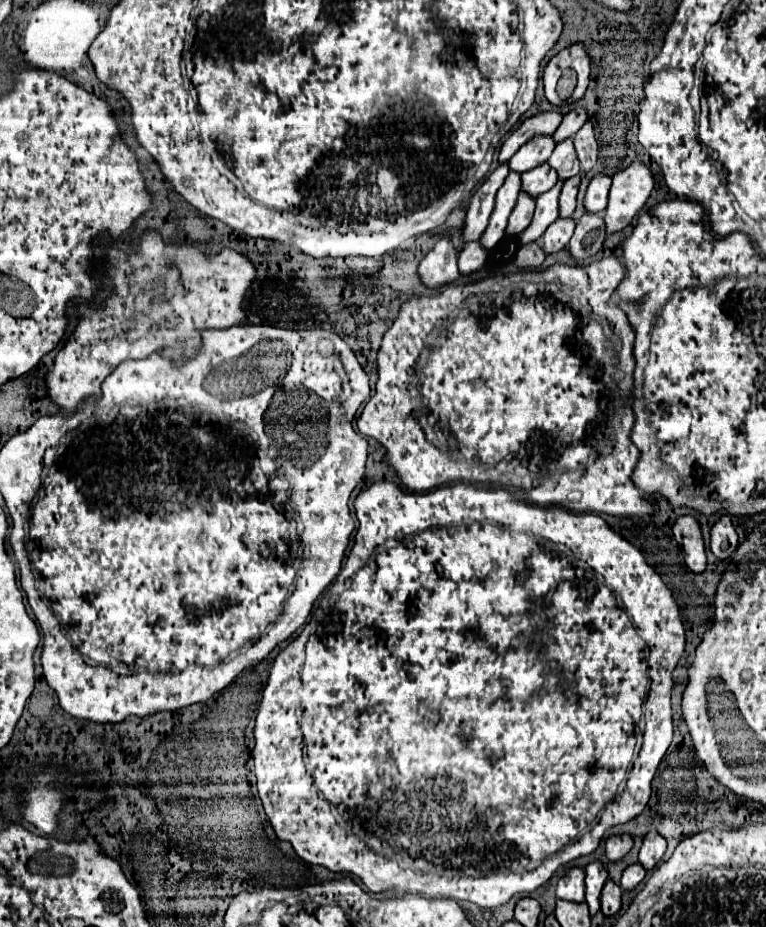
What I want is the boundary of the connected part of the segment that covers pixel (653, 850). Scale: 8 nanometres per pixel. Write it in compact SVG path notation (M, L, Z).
M650 830L648 836L644 838L644 844L640 848L640 864L644 870L652 870L656 868L656 864L662 860L666 852L666 840L662 836L658 836L656 830Z

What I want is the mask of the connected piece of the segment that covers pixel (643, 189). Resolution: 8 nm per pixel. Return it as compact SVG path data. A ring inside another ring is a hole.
M634 162L628 168L616 172L612 178L608 208L604 210L606 234L614 234L626 228L648 200L652 188L652 172L640 162Z

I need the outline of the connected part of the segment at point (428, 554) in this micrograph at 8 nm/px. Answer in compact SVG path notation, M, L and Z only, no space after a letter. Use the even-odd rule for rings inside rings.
M390 480L374 482L362 490L354 502L354 508L360 524L356 542L342 572L326 590L326 598L318 600L314 616L302 630L302 634L310 634L310 642L294 640L276 656L256 710L256 744L252 756L264 812L276 836L290 842L302 860L324 866L332 872L354 874L370 892L412 892L428 898L468 900L480 908L496 908L514 896L534 892L548 882L562 864L578 856L592 854L610 826L624 824L642 814L652 792L652 778L674 736L670 702L674 686L672 672L678 666L686 646L680 610L662 578L646 564L642 552L618 536L598 514L574 514L558 506L540 508L524 498L512 496L509 489L502 487L493 489L487 485L458 482L414 494ZM380 568L390 570L390 578L386 576L386 580L380 580ZM618 600L624 602L626 610L622 610ZM294 686L298 686L300 696L300 708L296 710L300 730L294 726L294 722L286 722L286 694L294 694ZM420 744L430 744L422 760ZM622 780L626 780L624 790L618 794ZM330 806L334 806L342 818L350 818L350 824L340 826L338 818L332 814L332 810L328 810ZM398 836L400 866L394 866L390 860L394 860L394 854L398 852L394 846Z

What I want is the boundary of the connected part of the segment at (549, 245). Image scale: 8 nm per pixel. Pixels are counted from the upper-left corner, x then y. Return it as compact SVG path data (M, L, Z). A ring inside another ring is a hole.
M558 218L554 224L550 224L550 228L544 232L544 236L540 240L544 254L560 252L568 244L568 240L572 238L572 232L574 232L572 218Z

